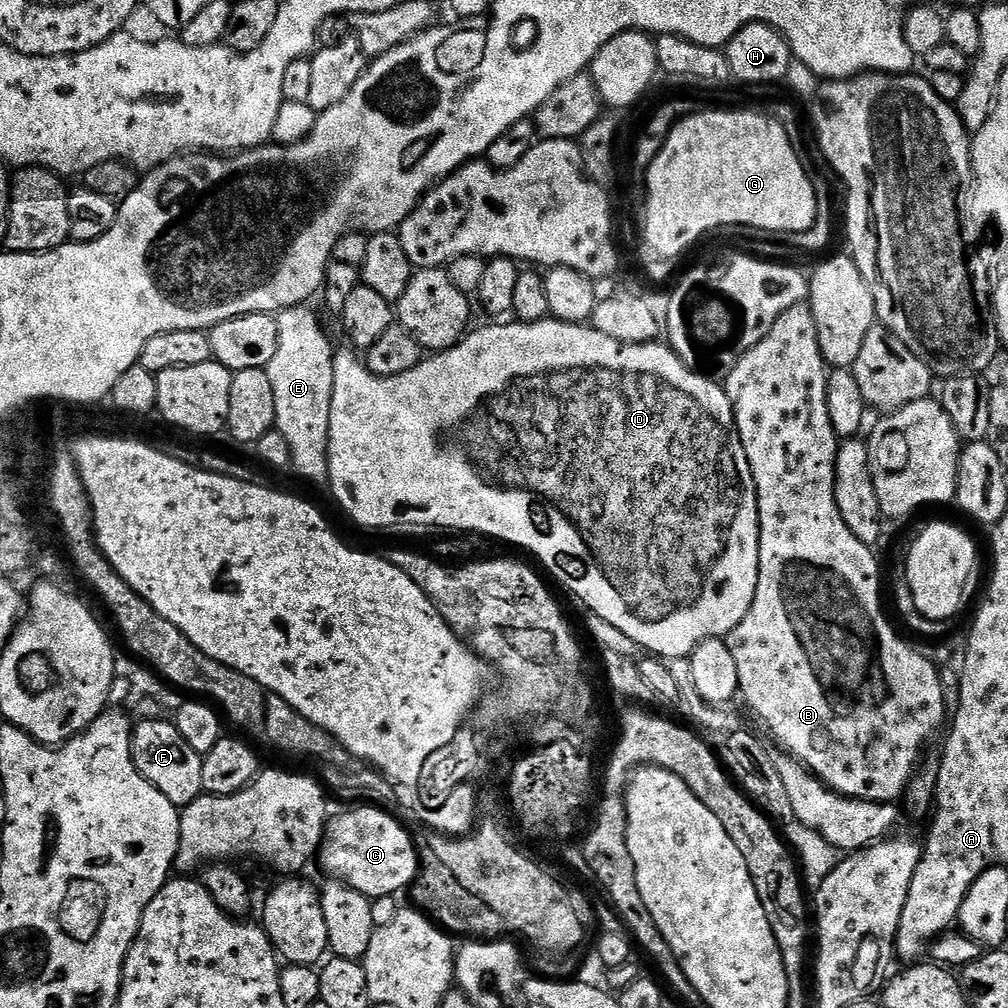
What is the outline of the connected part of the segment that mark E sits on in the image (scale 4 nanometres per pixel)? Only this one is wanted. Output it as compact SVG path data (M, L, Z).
M308 306L285 308L276 316L278 322L278 350L267 366L270 386L274 386L275 431L290 442L292 455L291 467L296 468L300 476L305 476L312 484L324 484L328 478L328 439L330 438L330 414L332 413L332 395L334 394L334 347L320 326L315 314Z

